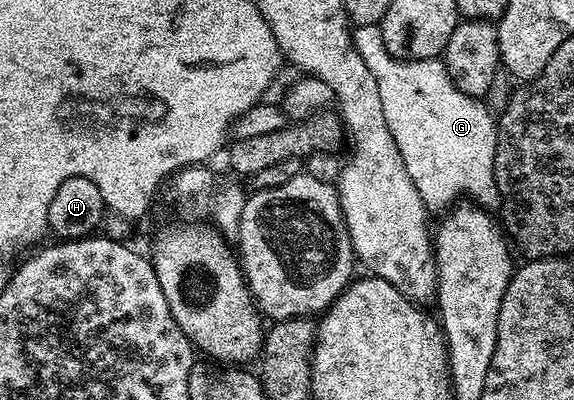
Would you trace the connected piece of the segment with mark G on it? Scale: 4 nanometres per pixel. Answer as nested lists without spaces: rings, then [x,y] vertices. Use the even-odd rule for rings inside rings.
[[[378,24],[355,27],[352,30],[352,42],[378,86],[386,126],[402,156],[406,172],[422,196],[425,206],[436,212],[444,207],[451,207],[458,196],[466,196],[462,198],[470,199],[483,209],[495,209],[499,205],[499,194],[494,180],[497,121],[494,116],[492,118],[484,106],[485,103],[470,98],[459,90],[450,80],[441,59],[423,58],[422,61],[410,61],[394,57],[381,38]]]

